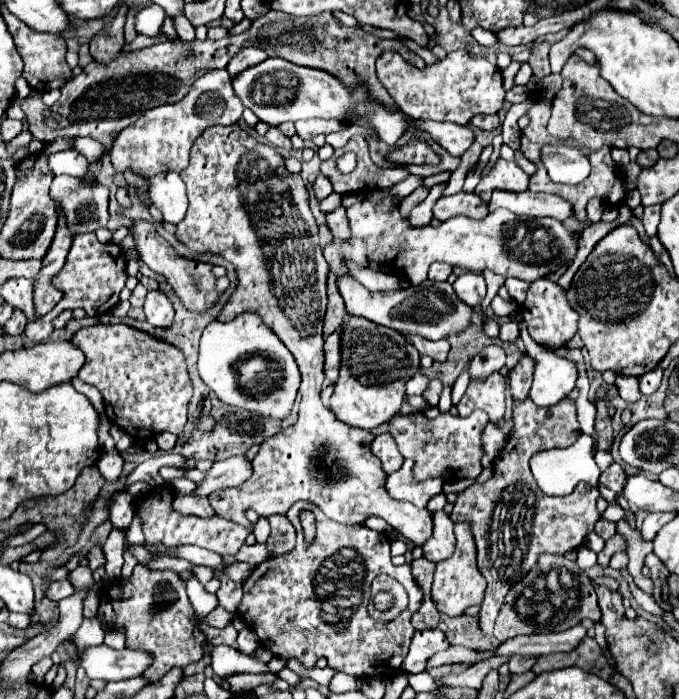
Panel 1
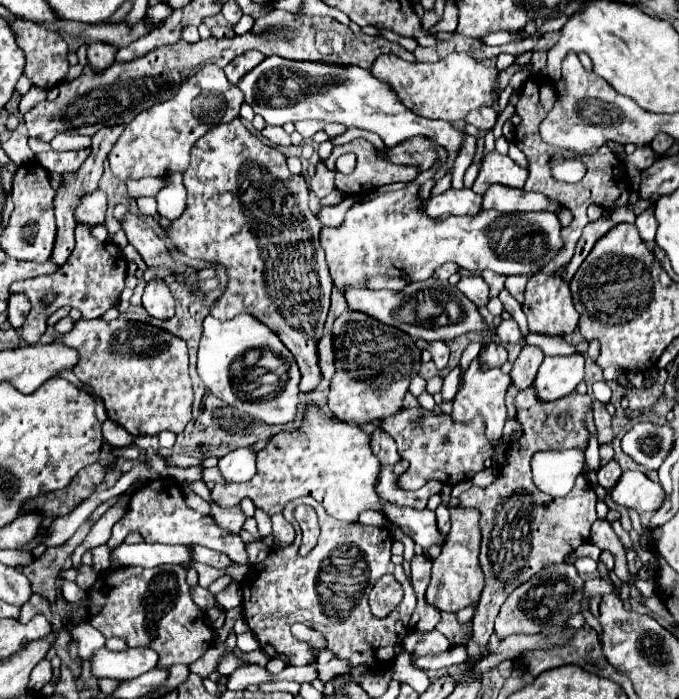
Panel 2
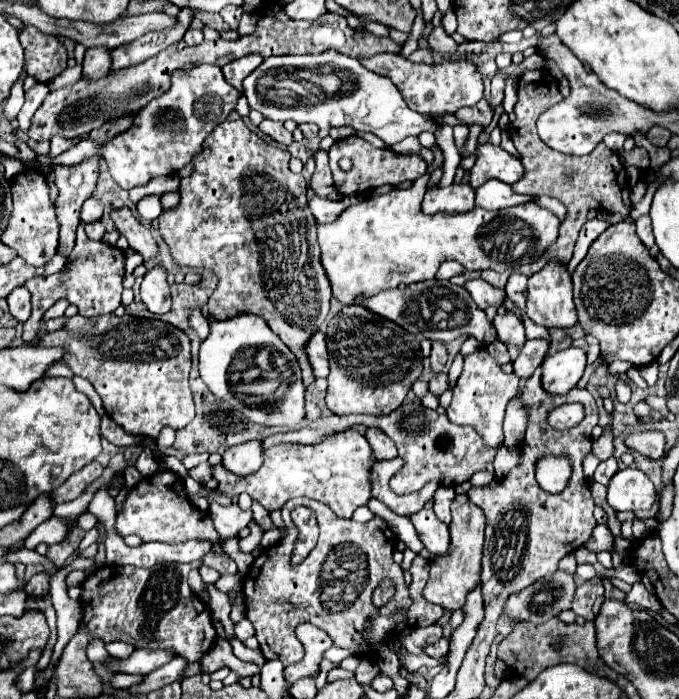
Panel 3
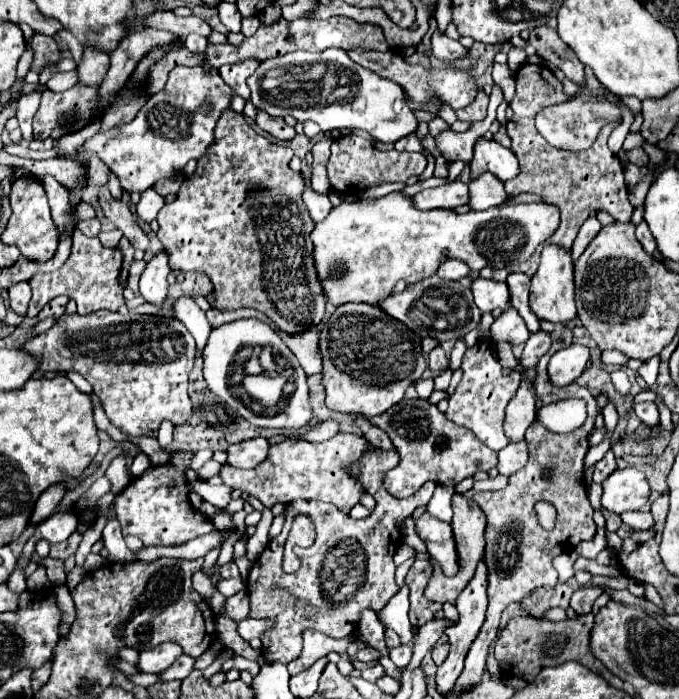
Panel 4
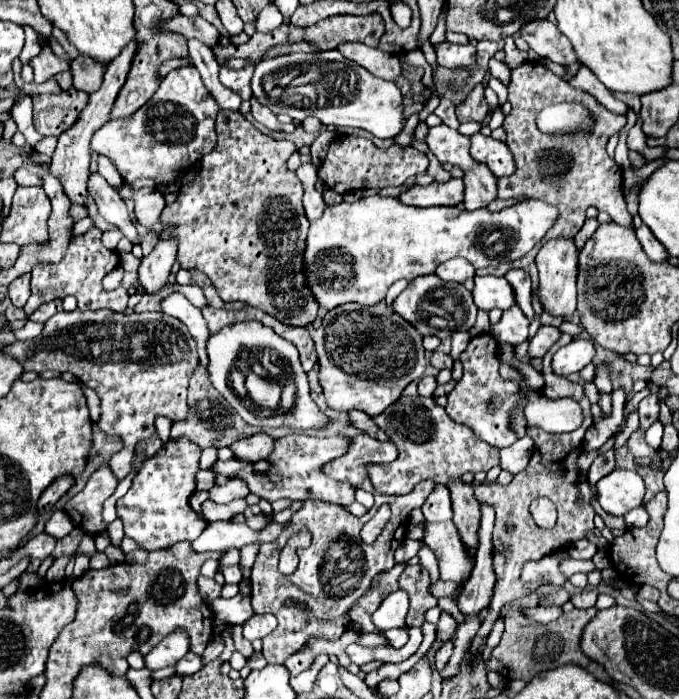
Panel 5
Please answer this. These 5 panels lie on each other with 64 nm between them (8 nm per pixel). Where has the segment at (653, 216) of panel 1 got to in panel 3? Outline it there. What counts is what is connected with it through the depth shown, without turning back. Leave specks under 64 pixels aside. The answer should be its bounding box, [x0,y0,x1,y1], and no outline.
[634,214,654,248]

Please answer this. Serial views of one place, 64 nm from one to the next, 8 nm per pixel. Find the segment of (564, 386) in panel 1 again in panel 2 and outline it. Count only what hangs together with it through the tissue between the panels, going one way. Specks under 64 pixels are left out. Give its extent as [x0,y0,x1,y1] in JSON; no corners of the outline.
[498,288,584,402]

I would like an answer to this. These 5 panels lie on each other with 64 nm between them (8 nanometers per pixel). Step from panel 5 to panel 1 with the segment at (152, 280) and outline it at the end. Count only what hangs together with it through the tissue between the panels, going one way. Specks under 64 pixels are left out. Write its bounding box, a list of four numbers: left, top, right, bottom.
[144,290,174,328]

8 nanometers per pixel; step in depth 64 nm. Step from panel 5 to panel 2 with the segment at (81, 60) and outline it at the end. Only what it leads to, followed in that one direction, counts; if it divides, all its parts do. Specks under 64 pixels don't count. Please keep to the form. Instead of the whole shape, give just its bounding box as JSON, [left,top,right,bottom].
[88,42,118,72]

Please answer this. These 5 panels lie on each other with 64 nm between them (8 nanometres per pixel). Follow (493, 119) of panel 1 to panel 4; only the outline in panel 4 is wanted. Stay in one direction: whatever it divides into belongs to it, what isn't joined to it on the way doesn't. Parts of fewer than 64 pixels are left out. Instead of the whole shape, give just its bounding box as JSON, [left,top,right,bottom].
[456,90,488,122]

